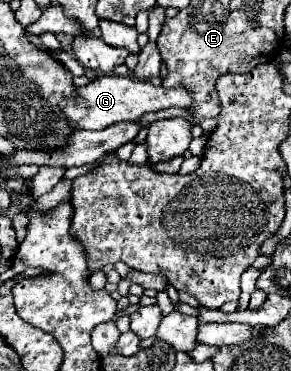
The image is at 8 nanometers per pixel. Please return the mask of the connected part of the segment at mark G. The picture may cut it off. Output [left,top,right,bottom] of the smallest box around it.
[61,76,193,130]

